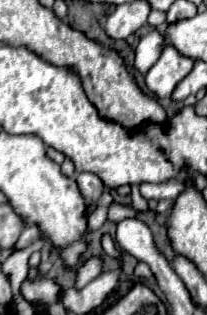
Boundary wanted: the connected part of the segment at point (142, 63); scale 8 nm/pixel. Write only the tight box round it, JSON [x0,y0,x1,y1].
[135,30,165,74]

